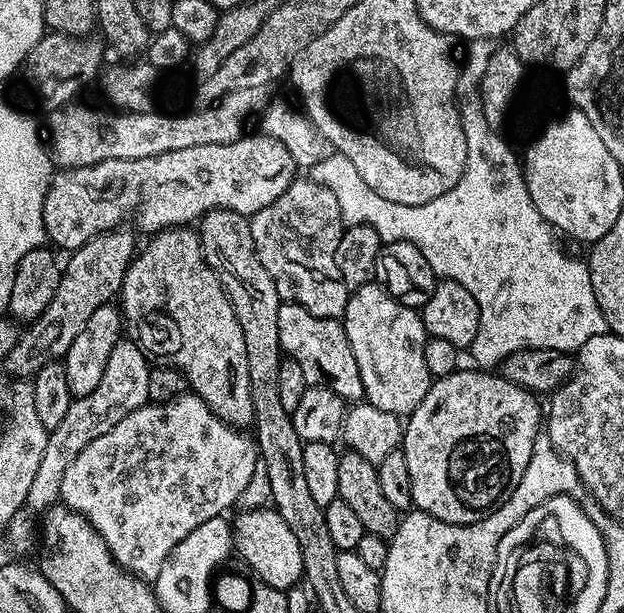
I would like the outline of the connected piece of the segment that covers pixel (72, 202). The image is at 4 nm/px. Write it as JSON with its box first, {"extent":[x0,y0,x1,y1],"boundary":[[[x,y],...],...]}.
{"extent":[43,135,299,251],"boundary":[[[242,135],[235,143],[207,143],[199,147],[187,147],[183,151],[167,151],[147,159],[104,161],[74,169],[58,168],[49,182],[43,203],[45,236],[50,242],[54,241],[52,244],[58,250],[74,251],[83,247],[92,237],[118,228],[128,217],[145,235],[152,235],[163,229],[188,226],[211,209],[230,209],[246,215],[263,211],[263,207],[275,203],[275,199],[287,191],[299,168],[283,143],[266,135],[249,136]]]}

